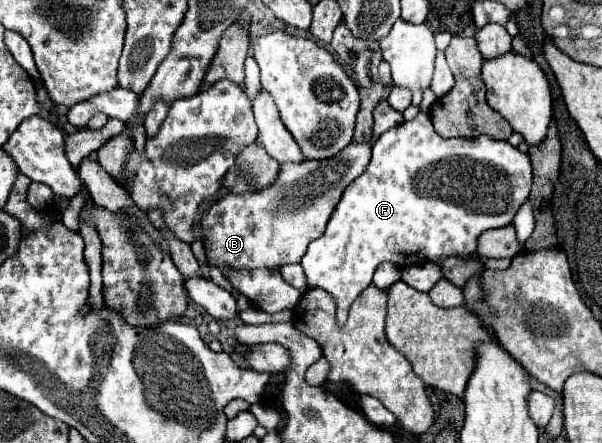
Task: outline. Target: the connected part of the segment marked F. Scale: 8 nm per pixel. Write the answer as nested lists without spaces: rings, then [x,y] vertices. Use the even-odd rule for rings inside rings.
[[[421,112],[415,120],[389,128],[375,142],[367,170],[345,188],[327,222],[325,234],[309,244],[307,254],[301,260],[307,284],[323,288],[333,296],[337,304],[337,320],[343,324],[351,302],[371,284],[373,272],[381,262],[393,262],[399,268],[405,268],[447,256],[471,256],[477,252],[477,238],[485,230],[503,228],[507,222],[513,222],[529,192],[531,160],[525,152],[501,140],[491,140],[489,136],[445,140],[433,130],[429,114]],[[443,190],[451,192],[447,200],[443,200]]]

